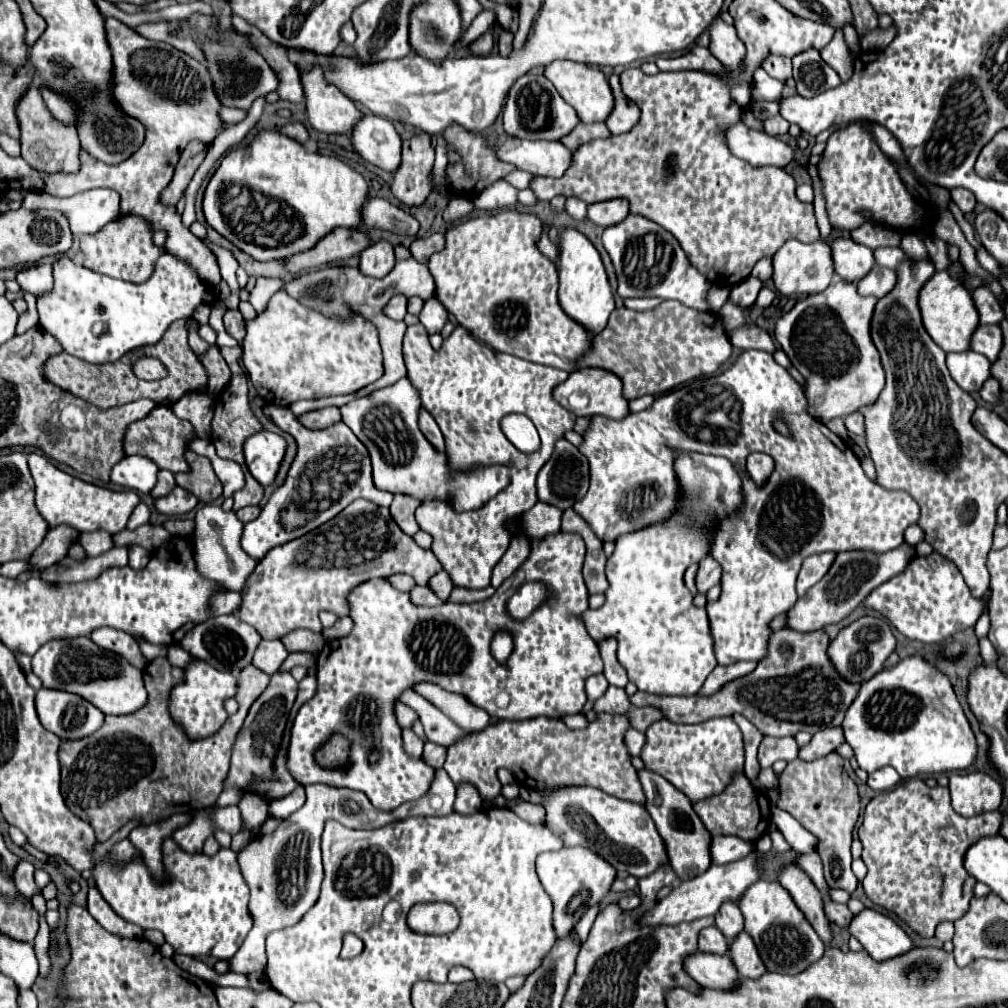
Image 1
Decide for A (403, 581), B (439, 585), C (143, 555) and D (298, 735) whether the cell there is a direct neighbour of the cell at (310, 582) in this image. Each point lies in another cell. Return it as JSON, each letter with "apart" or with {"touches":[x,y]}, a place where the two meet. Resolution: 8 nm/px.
{"A":{"touches":[403,573]},"B":{"touches":[432,575]},"C":"apart","D":{"touches":[358,585]}}

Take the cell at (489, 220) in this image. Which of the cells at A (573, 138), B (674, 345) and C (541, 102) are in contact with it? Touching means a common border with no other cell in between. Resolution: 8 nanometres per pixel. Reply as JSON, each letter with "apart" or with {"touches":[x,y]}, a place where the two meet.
{"A":"apart","B":{"touches":[585,352]},"C":"apart"}

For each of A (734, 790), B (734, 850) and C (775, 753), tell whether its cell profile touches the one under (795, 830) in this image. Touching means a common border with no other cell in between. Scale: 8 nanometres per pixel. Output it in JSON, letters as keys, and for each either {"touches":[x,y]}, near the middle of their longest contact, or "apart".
{"A":{"touches":[770,814]},"B":"apart","C":"apart"}

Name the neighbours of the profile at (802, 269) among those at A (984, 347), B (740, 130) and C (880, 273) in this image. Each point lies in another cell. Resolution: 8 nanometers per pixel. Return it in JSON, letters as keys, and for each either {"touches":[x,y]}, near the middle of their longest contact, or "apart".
{"A":"apart","B":"apart","C":"apart"}

